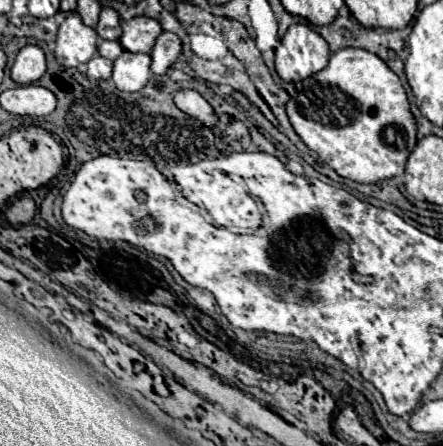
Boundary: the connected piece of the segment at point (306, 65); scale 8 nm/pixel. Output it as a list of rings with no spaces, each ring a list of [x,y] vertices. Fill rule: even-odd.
[[[294,23],[276,47],[276,73],[284,81],[302,81],[326,67],[328,43],[306,23]]]

